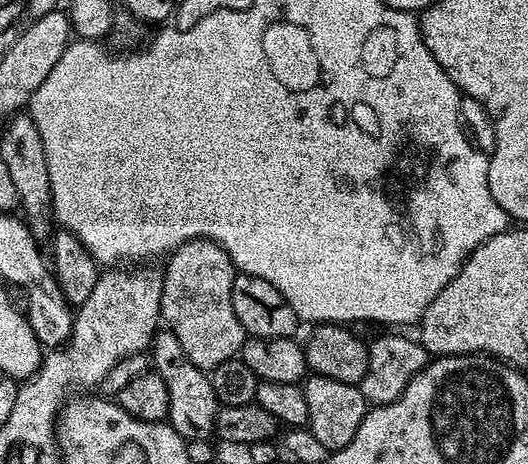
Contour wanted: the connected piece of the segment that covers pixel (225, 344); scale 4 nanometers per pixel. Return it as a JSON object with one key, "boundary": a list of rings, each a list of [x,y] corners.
{"boundary":[[[192,238],[168,258],[169,263],[163,266],[161,316],[183,352],[187,352],[187,360],[208,372],[223,364],[223,360],[238,357],[247,335],[239,316],[235,316],[235,308],[231,308],[231,288],[238,271],[229,254],[208,238]]]}

